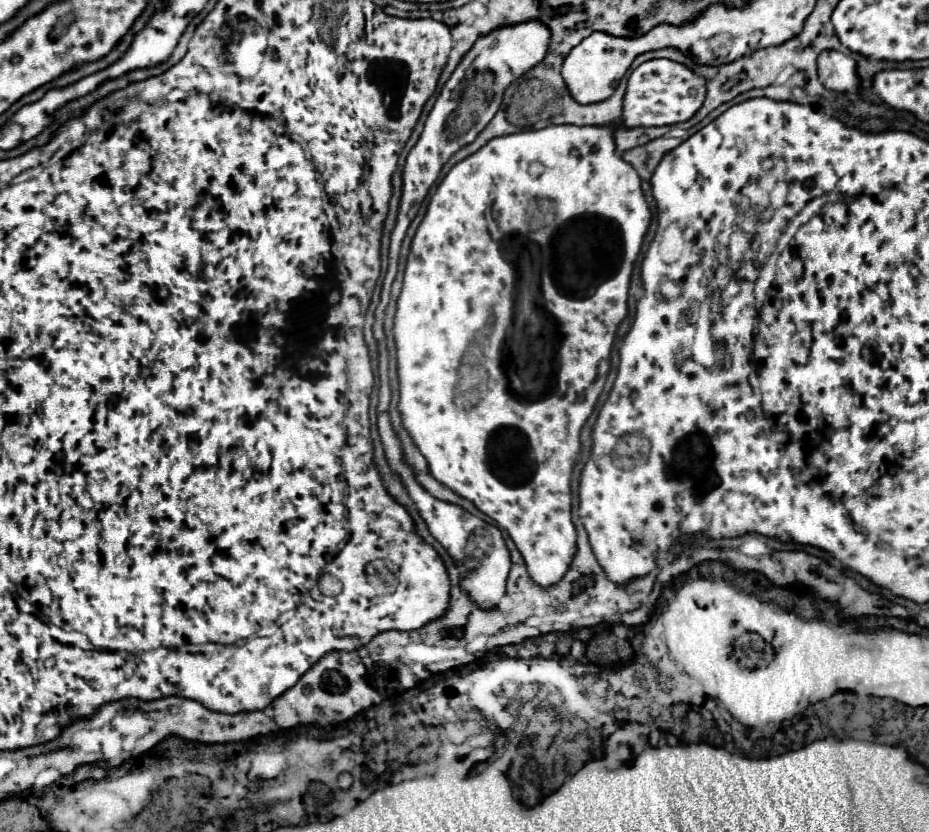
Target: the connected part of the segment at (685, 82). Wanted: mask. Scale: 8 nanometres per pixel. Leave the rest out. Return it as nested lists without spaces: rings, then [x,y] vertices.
[[[653,59],[639,65],[627,81],[627,91],[623,99],[621,125],[627,129],[633,127],[663,127],[689,121],[705,99],[705,81],[699,75],[689,71],[685,65],[669,59]]]

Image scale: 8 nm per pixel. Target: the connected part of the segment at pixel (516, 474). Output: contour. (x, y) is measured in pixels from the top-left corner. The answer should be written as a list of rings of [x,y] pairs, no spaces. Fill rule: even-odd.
[[[551,125],[539,131],[521,131],[505,137],[495,137],[477,153],[457,163],[445,175],[435,195],[431,197],[427,215],[413,237],[405,267],[403,289],[397,299],[393,335],[397,345],[399,413],[403,419],[403,427],[411,435],[421,455],[427,459],[431,475],[439,483],[455,491],[459,497],[469,499],[481,513],[491,517],[497,527],[509,533],[525,561],[531,581],[539,587],[551,587],[559,583],[569,571],[571,561],[577,553],[577,533],[571,521],[571,473],[575,463],[581,459],[579,433],[583,423],[593,413],[597,399],[605,387],[615,331],[627,315],[633,263],[641,251],[643,237],[651,223],[651,211],[641,191],[641,179],[637,171],[615,151],[615,129],[615,125]],[[527,199],[527,233],[519,234],[526,235],[545,247],[545,255],[541,249],[542,293],[544,300],[551,304],[550,311],[561,324],[559,328],[563,334],[559,347],[557,389],[545,399],[521,403],[509,395],[507,379],[495,377],[493,373],[493,385],[489,385],[485,399],[471,411],[457,409],[451,393],[455,389],[461,357],[469,347],[469,333],[473,333],[473,301],[469,301],[473,293],[469,293],[469,269],[477,269],[477,261],[485,257],[485,245],[489,245],[489,237],[499,245],[501,251],[500,244],[504,236],[493,216],[493,201]],[[581,215],[583,231],[579,245],[575,245],[577,219],[573,217]],[[559,259],[567,261],[565,269],[559,269]],[[617,269],[619,279],[609,281],[609,277],[613,277]]]

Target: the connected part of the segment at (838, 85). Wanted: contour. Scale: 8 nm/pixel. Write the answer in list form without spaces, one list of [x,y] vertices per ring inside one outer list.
[[[825,51],[817,59],[819,81],[837,93],[855,97],[859,90],[860,79],[856,72],[859,55],[841,51]]]

